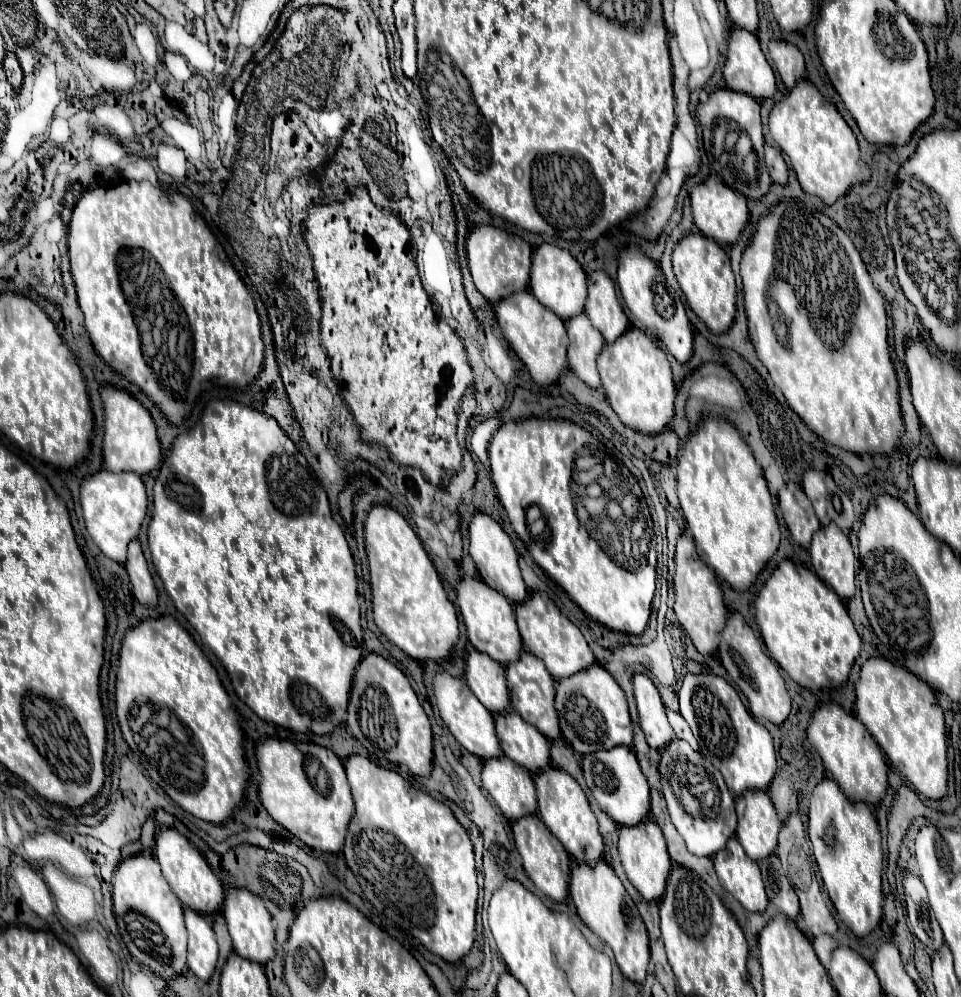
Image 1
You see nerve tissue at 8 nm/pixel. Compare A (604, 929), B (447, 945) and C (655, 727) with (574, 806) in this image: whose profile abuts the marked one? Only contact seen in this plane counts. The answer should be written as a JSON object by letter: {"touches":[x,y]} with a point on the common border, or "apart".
{"A":{"touches":[590,864]},"B":"apart","C":"apart"}

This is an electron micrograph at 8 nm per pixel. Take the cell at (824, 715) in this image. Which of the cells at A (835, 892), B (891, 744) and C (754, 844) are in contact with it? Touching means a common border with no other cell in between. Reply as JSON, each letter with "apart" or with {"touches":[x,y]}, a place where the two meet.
{"A":{"touches":[847,795]},"B":{"touches":[872,737]},"C":"apart"}

